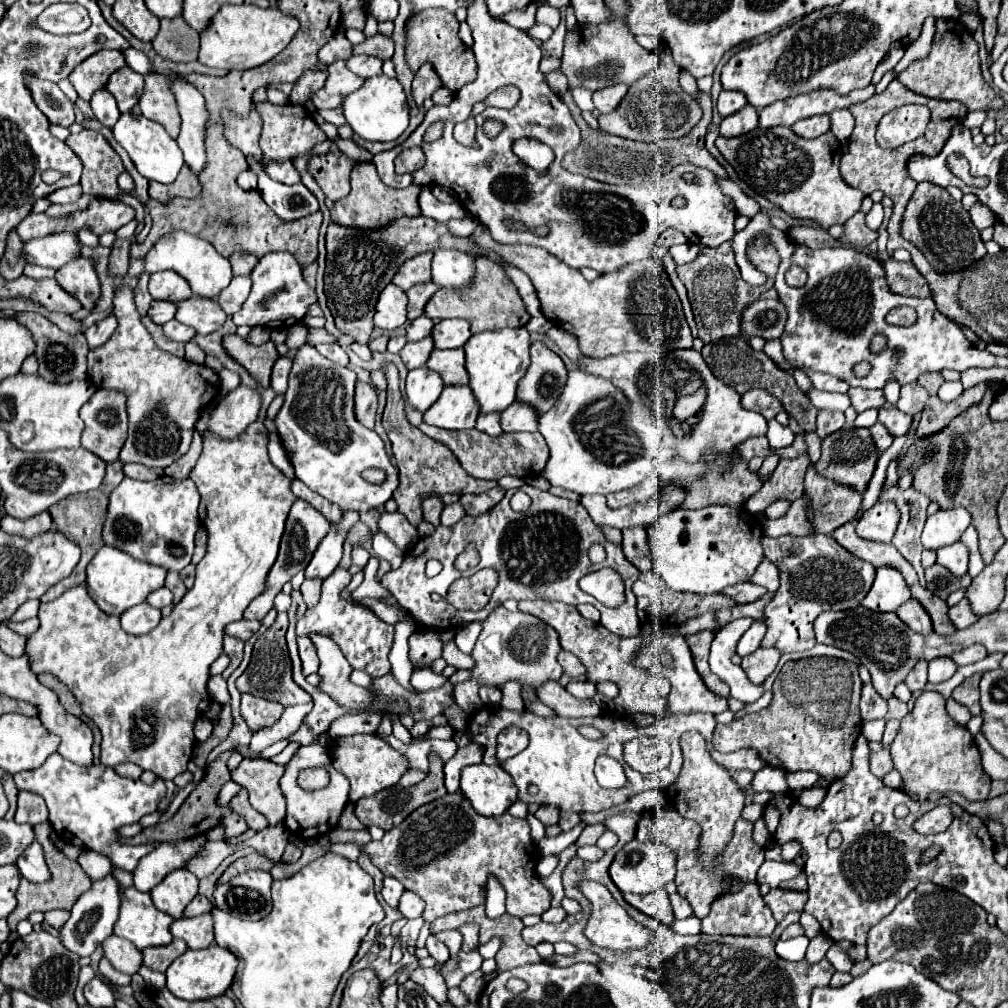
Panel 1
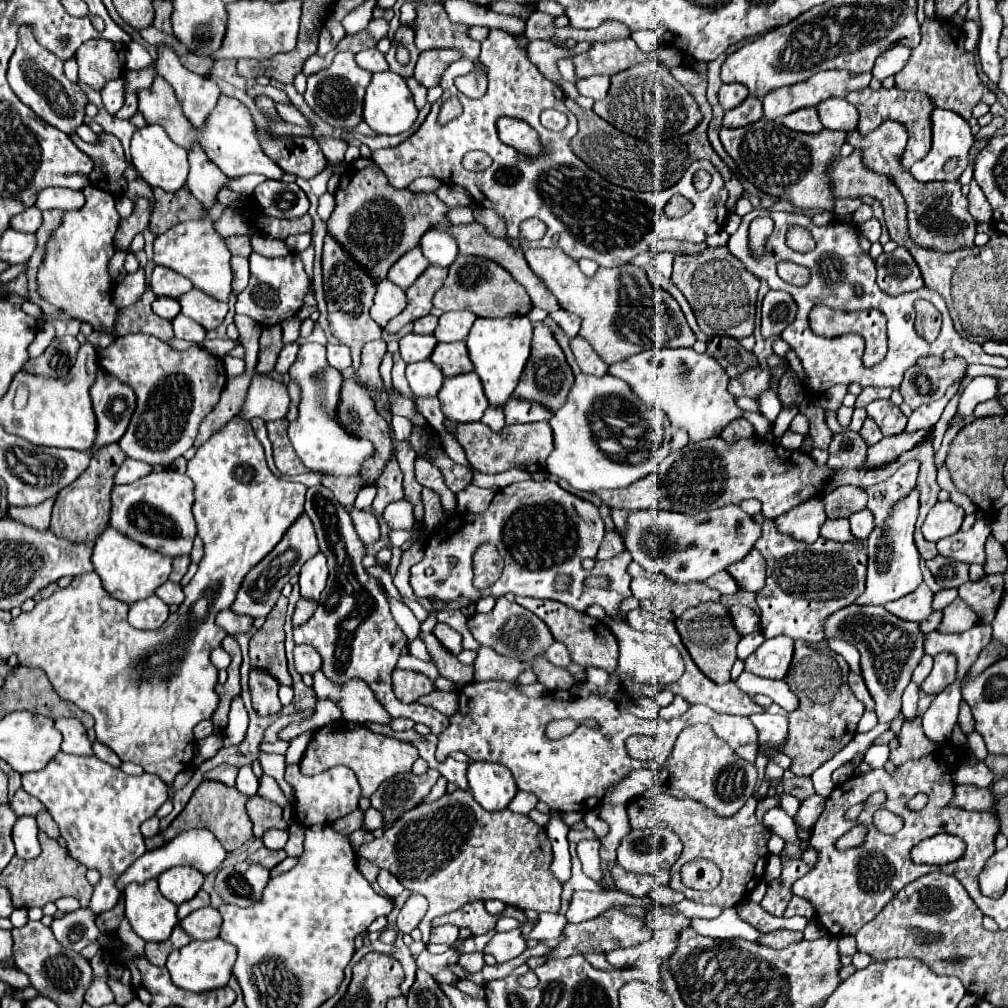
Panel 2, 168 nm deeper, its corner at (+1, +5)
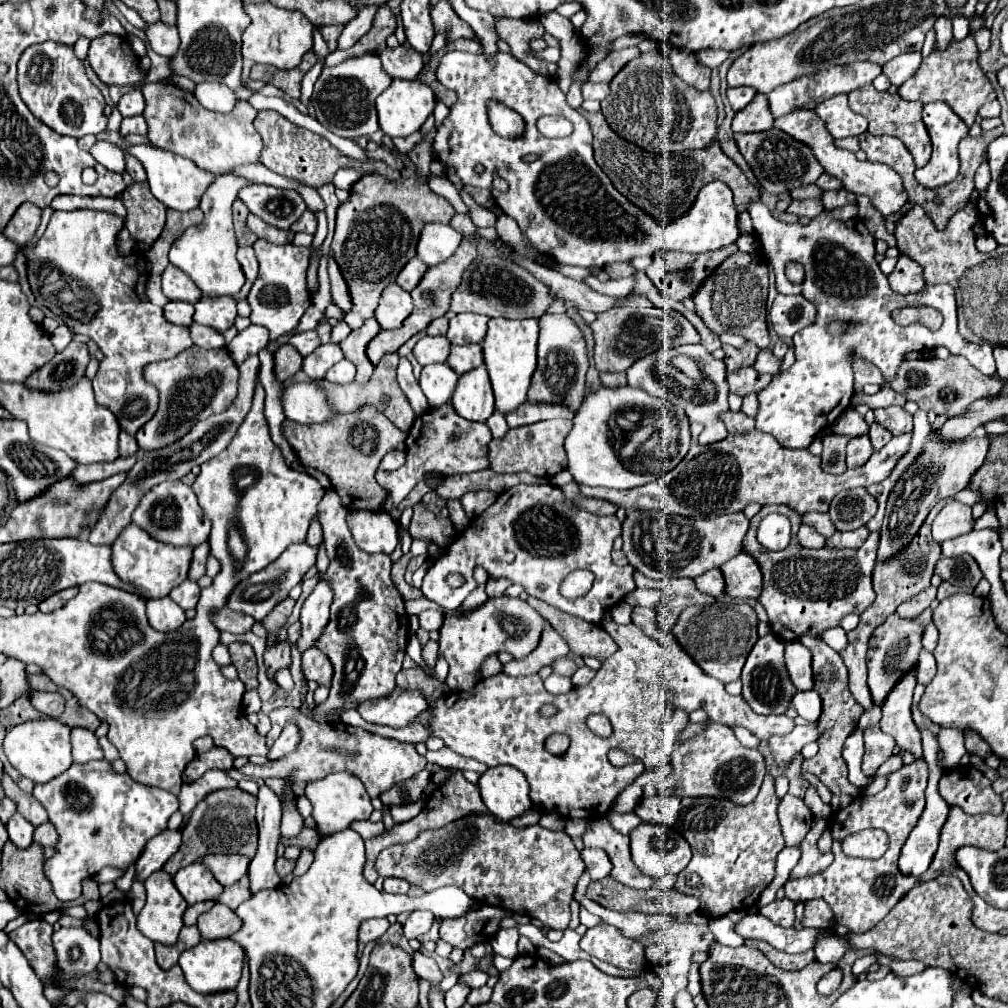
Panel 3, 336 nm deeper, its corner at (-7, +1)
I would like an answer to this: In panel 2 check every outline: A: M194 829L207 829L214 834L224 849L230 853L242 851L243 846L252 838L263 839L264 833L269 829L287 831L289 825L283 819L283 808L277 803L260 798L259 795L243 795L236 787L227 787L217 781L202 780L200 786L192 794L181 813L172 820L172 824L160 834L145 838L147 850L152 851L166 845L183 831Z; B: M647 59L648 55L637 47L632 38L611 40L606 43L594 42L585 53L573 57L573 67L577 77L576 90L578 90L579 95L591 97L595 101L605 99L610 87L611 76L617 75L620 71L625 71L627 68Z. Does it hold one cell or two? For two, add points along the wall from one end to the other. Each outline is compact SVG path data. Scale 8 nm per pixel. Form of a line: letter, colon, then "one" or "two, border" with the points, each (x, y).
A: two, border (250, 796), (245, 802), (245, 807), (252, 824), (252, 835), (254, 837)
B: two, border (610, 77), (606, 74), (592, 74), (577, 78)

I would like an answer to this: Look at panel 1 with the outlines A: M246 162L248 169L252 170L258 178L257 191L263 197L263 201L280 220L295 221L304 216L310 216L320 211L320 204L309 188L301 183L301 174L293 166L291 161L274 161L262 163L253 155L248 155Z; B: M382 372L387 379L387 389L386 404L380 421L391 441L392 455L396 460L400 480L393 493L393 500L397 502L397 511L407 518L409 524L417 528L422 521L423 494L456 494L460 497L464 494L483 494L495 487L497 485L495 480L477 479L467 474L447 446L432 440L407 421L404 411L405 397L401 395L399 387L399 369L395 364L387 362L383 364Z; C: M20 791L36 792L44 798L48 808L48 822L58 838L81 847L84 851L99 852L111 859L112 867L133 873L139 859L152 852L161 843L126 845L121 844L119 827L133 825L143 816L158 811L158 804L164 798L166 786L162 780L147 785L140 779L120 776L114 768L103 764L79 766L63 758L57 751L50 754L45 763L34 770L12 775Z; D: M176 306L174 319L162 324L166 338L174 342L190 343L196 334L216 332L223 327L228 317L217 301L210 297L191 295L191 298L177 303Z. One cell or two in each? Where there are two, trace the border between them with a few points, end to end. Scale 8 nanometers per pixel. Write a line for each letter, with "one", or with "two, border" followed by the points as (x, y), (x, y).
A: two, border (263, 164), (264, 171), (272, 179), (287, 184), (300, 183)
B: one
C: one
D: two, border (174, 319), (189, 325), (196, 333)

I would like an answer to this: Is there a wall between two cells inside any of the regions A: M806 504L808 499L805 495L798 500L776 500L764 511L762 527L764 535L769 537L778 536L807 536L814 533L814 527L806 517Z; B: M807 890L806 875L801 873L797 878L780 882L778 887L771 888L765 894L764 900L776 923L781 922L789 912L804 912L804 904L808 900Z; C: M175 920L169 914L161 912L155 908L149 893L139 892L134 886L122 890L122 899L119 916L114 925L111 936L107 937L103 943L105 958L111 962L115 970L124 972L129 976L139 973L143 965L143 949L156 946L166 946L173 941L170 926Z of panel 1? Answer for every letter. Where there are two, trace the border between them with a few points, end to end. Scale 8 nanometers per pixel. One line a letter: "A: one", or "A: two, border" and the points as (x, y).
A: two, border (792, 502), (782, 516), (775, 519), (765, 518)
B: two, border (778, 887), (803, 891), (805, 893)
C: two, border (112, 932), (114, 935), (128, 939), (141, 951)

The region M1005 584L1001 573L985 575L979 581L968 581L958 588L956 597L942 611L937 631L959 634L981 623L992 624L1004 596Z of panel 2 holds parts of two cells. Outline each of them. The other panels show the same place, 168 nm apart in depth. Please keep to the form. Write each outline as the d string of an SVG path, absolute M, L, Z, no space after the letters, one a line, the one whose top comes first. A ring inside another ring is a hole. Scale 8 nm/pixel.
M1001 573L985 575L979 581L968 581L958 588L959 597L974 609L981 623L992 624L1004 596L1005 584Z
M956 597L942 611L942 619L937 631L945 634L959 634L966 630L973 629L980 624L978 614L972 607L969 607L965 600Z

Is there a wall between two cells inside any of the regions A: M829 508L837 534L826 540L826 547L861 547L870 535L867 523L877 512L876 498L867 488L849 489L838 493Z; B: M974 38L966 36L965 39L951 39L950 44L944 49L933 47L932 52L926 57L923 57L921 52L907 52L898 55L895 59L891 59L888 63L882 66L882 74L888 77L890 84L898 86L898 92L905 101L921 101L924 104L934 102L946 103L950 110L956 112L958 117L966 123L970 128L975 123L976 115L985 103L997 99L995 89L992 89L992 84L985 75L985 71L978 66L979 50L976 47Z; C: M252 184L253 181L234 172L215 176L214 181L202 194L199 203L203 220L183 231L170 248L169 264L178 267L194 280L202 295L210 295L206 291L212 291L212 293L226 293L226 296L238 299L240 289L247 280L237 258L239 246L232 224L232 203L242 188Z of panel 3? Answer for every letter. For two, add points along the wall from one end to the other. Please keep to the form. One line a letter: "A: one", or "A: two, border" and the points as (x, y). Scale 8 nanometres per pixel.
A: two, border (866, 525), (862, 524), (851, 530), (837, 531)
B: two, border (923, 57), (915, 72), (898, 86)
C: one

